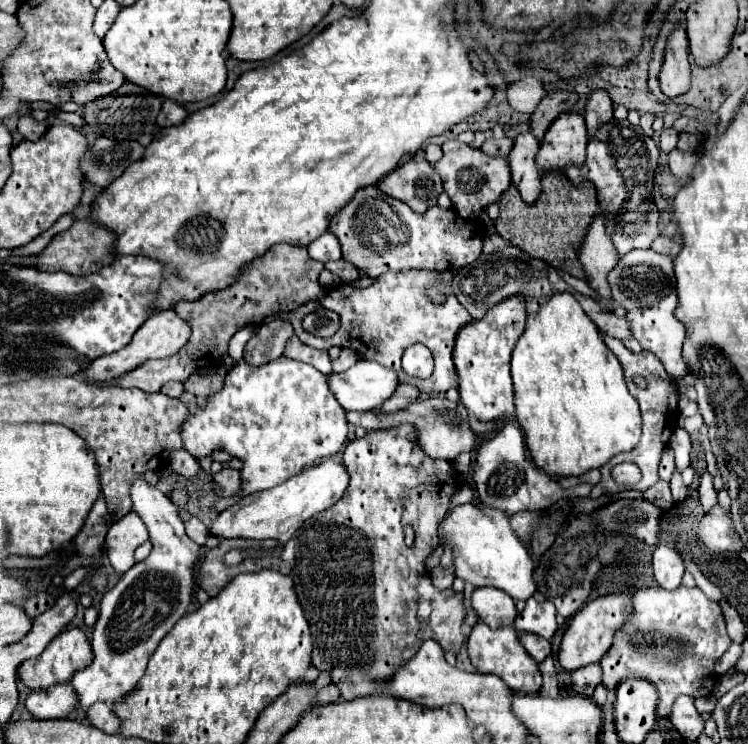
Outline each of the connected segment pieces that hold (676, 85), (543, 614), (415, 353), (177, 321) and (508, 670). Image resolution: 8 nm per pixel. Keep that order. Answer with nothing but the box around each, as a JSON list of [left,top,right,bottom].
[[660,23,690,97],[514,597,558,639],[402,345,434,379],[86,309,190,385],[468,623,542,695]]

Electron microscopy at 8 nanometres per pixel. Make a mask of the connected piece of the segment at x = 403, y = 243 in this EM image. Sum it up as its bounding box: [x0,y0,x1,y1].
[330,185,484,277]

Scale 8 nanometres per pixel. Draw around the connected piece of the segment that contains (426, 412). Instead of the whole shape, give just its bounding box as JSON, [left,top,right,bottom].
[346,397,476,461]

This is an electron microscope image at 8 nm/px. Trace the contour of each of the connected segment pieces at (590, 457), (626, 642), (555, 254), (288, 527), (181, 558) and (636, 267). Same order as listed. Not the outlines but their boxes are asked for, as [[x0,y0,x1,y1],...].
[[512,291,642,475],[600,587,732,717],[494,171,598,279],[210,459,350,543],[70,475,202,721],[608,249,688,377]]

